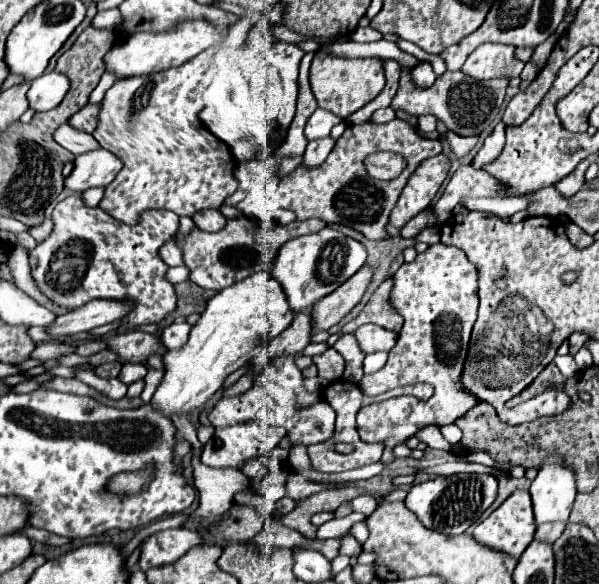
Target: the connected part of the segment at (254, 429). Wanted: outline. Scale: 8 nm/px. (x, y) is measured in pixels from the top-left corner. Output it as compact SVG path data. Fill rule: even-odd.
M248 421L248 423L240 423L240 425L232 425L226 429L220 429L212 435L212 439L208 443L204 443L202 449L202 463L208 467L232 467L232 469L240 469L246 461L256 459L256 457L264 457L268 455L278 443L280 439L286 435L284 427L264 427L258 425L256 421Z

